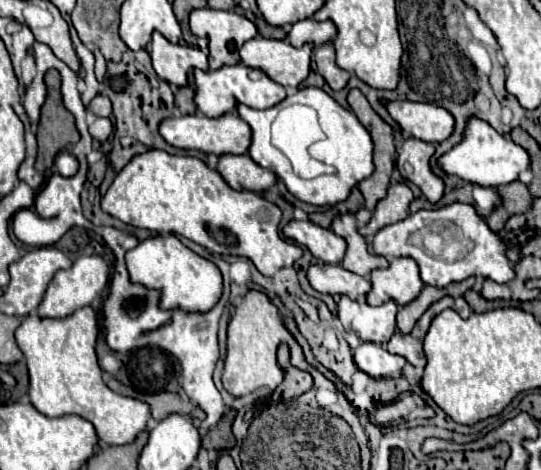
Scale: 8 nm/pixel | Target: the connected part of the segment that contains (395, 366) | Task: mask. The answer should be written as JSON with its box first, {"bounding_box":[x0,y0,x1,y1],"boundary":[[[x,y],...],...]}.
{"bounding_box":[354,343,406,377],"boundary":[[[362,343],[354,351],[354,361],[356,365],[366,371],[370,377],[396,377],[400,375],[406,359],[400,355],[388,353],[382,345],[378,343]]]}

